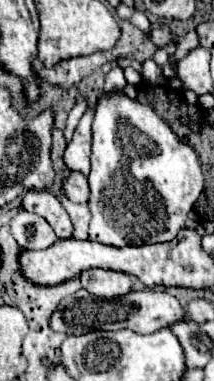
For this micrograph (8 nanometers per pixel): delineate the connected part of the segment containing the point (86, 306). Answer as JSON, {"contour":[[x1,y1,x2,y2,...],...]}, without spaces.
{"contour":[[145,288,141,292,129,292,125,296,119,298,97,298,93,294,89,294,87,290,79,290,73,296,67,296,61,300,59,308,55,310,55,316,51,316,51,328,55,328,57,332,65,332,65,334,87,334,91,330,121,330,121,328,129,328,137,334,153,334,161,328,171,328,177,322,185,322,185,310,183,306,177,302,175,296,167,294,167,292,157,292,151,288]]}

